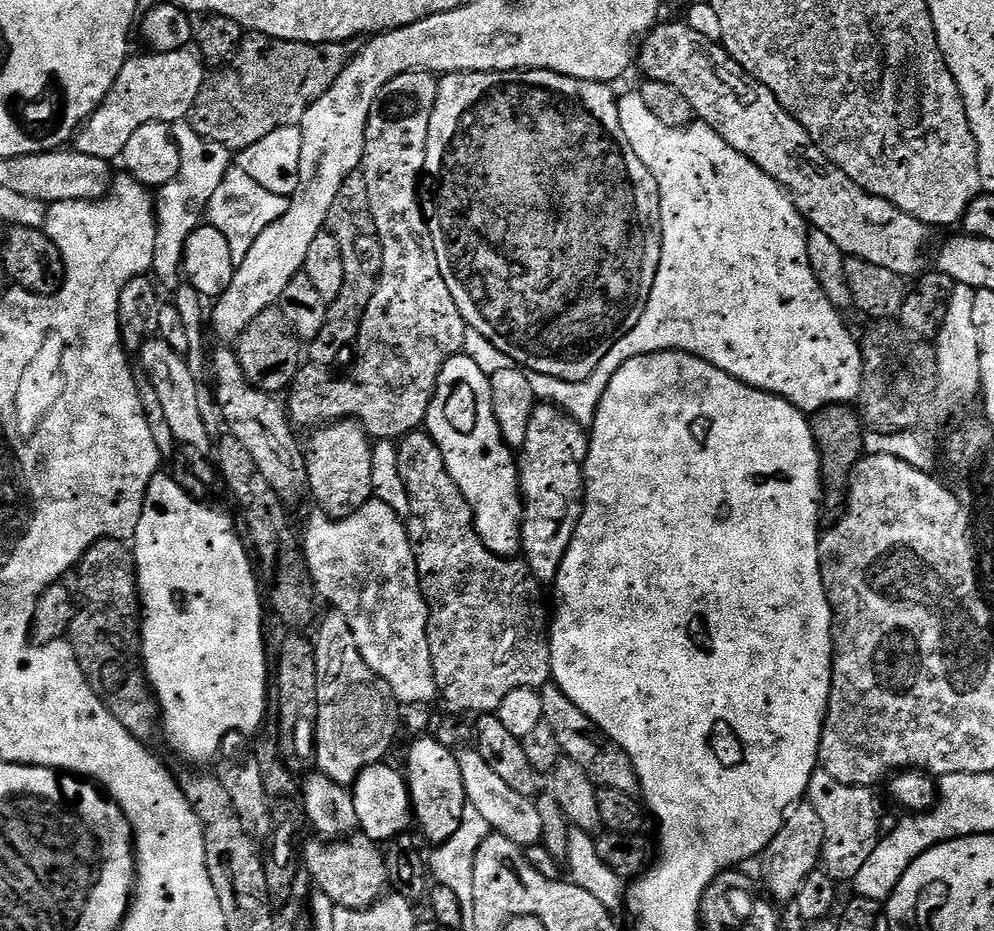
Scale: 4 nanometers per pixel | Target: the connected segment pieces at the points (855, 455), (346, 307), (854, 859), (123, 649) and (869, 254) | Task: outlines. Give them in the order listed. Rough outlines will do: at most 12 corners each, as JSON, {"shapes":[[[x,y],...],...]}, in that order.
{"shapes":[[[852,404],[810,423],[820,449],[822,520],[844,517],[866,427]],[[366,178],[342,182],[327,227],[346,282],[306,348],[332,366],[355,345],[374,298],[384,248]],[[830,775],[807,799],[824,831],[823,867],[851,882],[882,835],[872,788]],[[136,554],[80,559],[66,629],[84,676],[137,740],[162,724],[144,672]],[[686,22],[638,48],[649,80],[791,194],[845,256],[925,271],[929,229],[862,190]]]}

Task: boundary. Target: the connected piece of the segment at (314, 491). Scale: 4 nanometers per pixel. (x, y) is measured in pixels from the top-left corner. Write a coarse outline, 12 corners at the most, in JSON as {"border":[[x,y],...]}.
{"border":[[356,420],[317,427],[308,491],[333,520],[373,499],[373,441]]}

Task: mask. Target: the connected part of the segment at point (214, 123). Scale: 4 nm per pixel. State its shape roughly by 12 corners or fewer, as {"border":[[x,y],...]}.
{"border":[[245,35],[192,129],[235,154],[297,127],[352,42]]}

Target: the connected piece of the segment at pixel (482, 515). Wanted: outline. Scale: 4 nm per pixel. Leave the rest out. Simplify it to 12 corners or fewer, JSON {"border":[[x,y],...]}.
{"border":[[467,354],[442,368],[426,431],[495,556],[524,547],[518,456]]}

